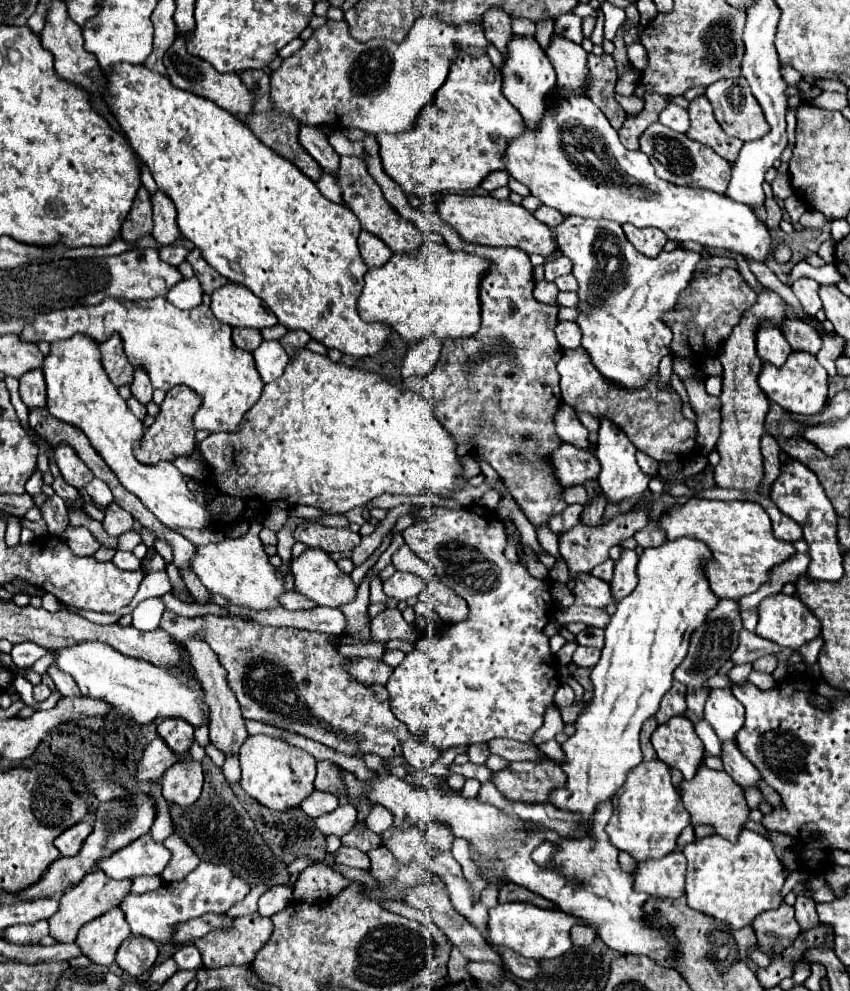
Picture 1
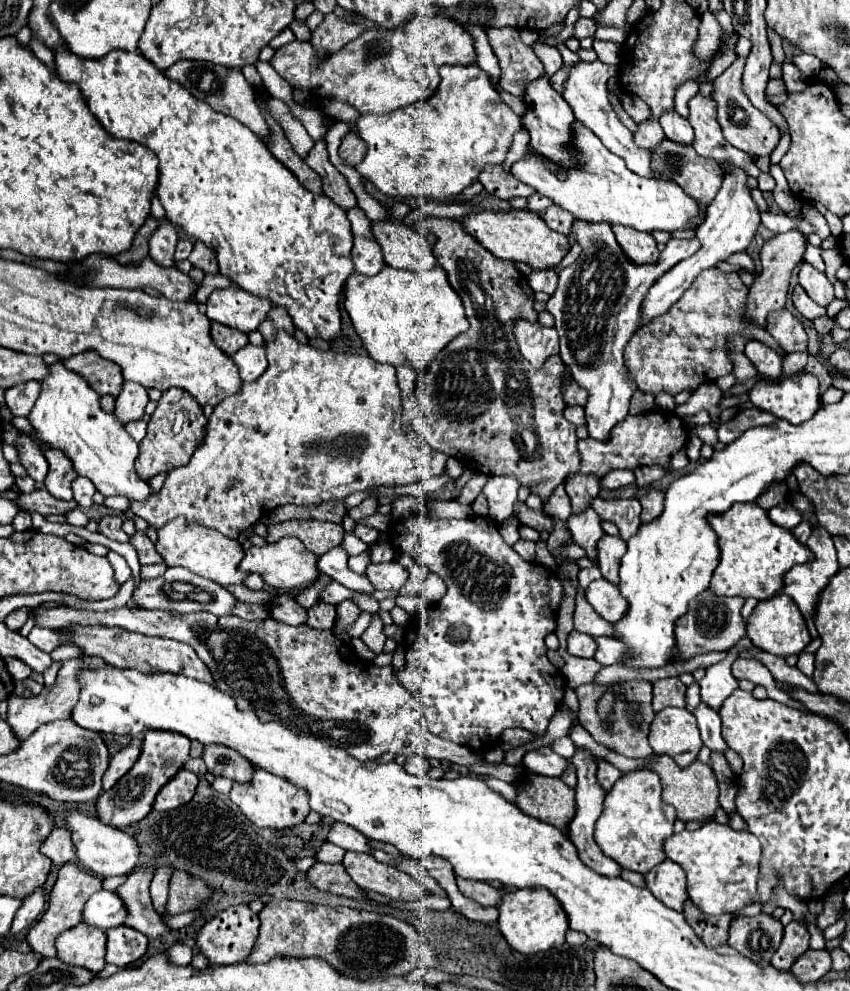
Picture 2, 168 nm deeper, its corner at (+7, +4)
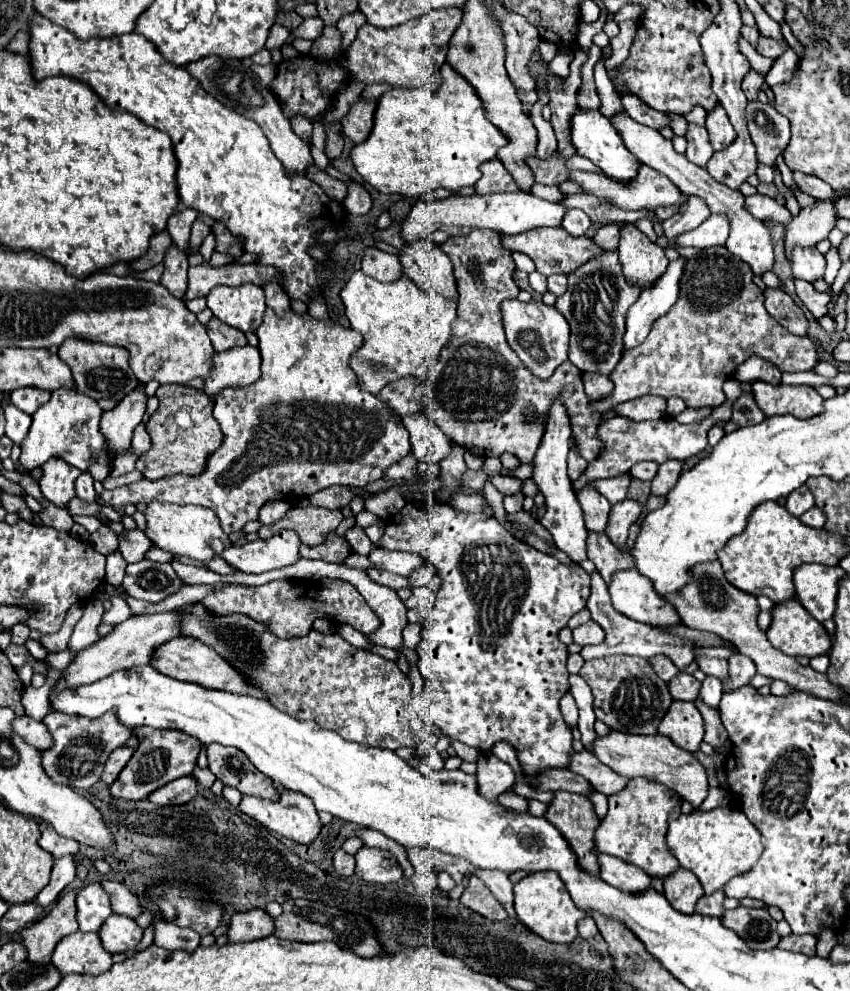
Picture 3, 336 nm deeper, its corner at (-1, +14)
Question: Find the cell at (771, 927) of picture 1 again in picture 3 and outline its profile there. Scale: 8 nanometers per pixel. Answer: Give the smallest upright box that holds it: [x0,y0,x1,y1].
[722,908,780,950]

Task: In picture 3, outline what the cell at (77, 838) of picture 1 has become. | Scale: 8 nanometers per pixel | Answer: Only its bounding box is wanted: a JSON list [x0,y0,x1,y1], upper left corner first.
[38,826,78,858]

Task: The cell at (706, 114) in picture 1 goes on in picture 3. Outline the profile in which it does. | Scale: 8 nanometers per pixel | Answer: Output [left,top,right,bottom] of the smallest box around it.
[706,106,736,150]

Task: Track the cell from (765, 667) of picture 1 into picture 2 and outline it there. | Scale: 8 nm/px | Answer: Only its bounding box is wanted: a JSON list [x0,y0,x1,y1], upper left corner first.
[732,658,809,712]

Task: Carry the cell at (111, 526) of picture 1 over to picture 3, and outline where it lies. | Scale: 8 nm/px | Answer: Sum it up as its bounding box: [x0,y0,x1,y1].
[118,530,150,562]

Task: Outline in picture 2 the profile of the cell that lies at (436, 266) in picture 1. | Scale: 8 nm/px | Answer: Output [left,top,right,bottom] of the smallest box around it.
[344,264,468,372]

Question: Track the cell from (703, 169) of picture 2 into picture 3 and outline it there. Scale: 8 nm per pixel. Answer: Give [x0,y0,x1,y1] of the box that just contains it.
[662,196,710,244]

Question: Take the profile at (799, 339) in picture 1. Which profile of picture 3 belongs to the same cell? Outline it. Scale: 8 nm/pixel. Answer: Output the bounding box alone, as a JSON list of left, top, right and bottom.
[764,288,808,336]

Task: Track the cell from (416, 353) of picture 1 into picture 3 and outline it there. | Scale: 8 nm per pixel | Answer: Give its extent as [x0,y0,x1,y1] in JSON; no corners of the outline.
[404,416,452,466]

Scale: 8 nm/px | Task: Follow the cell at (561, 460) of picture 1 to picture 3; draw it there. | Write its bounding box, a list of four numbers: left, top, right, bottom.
[578,486,610,534]

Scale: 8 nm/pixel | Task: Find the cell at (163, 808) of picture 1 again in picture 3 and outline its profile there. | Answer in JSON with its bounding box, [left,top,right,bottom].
[100,880,142,918]

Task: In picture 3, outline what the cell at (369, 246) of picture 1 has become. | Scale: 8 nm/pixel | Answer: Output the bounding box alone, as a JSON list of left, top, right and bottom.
[362,248,404,282]

